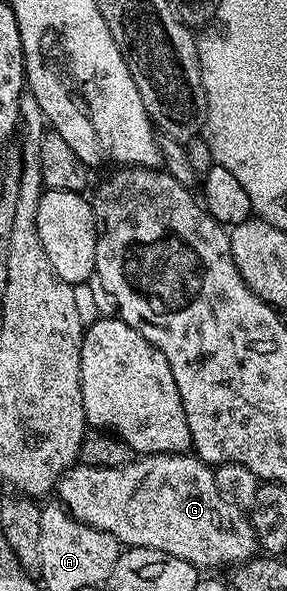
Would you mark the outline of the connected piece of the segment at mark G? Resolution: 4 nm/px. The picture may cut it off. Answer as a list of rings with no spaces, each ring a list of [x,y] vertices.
[[[193,453],[181,455],[142,455],[128,465],[119,467],[87,467],[75,465],[62,476],[56,488],[61,506],[74,519],[89,527],[108,533],[119,544],[131,547],[147,547],[180,557],[193,567],[223,567],[229,569],[246,560],[255,558],[260,548],[250,516],[243,508],[225,499],[216,489],[211,464],[205,463]]]

